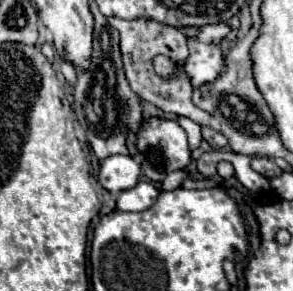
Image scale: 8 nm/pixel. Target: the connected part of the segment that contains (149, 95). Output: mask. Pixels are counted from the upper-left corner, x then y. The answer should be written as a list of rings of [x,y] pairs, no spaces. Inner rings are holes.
[[[109,18],[109,24],[113,28],[117,28],[121,34],[121,54],[123,54],[125,74],[127,74],[131,88],[139,94],[139,98],[161,108],[163,112],[191,118],[199,126],[211,126],[211,116],[191,102],[193,86],[189,84],[189,76],[185,76],[185,72],[181,72],[181,64],[189,56],[187,36],[183,34],[183,30],[155,22],[155,20],[131,20],[129,22],[129,20],[121,20],[121,18]],[[159,54],[169,56],[169,60],[173,60],[177,64],[177,72],[173,76],[169,76],[169,78],[157,76],[157,72],[153,68],[153,56],[159,56]]]

